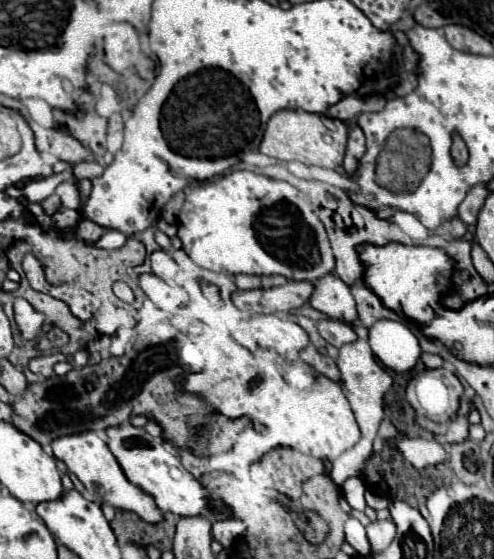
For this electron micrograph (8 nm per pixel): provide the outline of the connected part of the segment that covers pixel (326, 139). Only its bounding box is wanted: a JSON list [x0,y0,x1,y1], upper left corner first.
[259,111,347,169]

